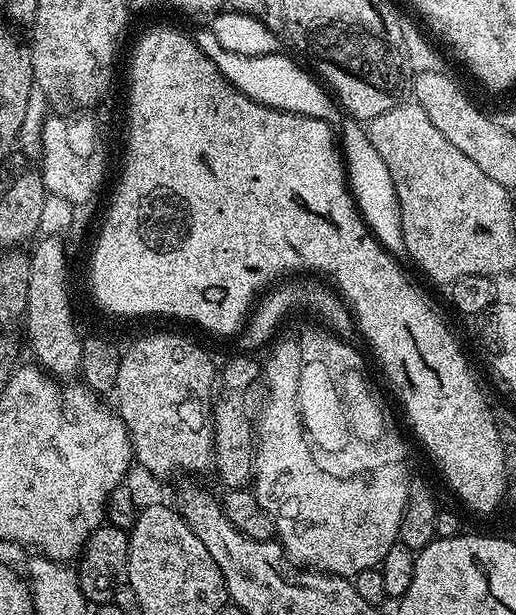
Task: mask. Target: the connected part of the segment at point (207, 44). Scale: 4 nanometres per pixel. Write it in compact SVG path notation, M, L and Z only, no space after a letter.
M210 29L194 32L196 45L217 65L217 69L241 93L253 101L264 103L267 107L276 107L279 111L295 112L301 116L311 116L325 121L332 127L340 126L343 113L338 102L330 92L308 71L308 73L283 53L269 56L242 56L231 53L217 41Z

